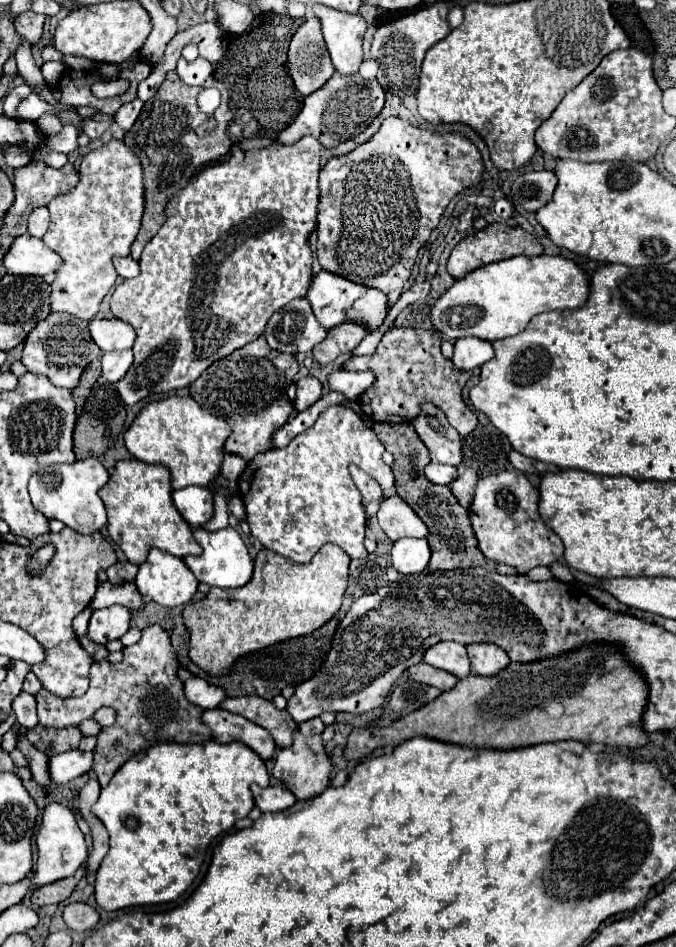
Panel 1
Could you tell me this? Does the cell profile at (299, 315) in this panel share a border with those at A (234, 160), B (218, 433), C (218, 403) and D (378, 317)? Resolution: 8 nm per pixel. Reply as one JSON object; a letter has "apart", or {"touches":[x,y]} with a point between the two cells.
{"A":{"touches":[278,309]},"B":"apart","C":{"touches":[276,350]},"D":{"touches":[315,315]}}

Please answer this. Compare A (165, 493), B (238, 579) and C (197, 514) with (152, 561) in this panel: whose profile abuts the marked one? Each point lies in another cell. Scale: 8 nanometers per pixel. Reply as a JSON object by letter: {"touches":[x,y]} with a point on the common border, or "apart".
{"A":{"touches":[163,551]},"B":{"touches":[191,570]},"C":"apart"}

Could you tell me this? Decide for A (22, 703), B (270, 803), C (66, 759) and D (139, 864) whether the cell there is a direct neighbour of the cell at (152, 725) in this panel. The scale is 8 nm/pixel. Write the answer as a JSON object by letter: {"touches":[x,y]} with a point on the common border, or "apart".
{"A":{"touches":[36,709]},"B":"apart","C":{"touches":[92,759]},"D":{"touches":[150,747]}}

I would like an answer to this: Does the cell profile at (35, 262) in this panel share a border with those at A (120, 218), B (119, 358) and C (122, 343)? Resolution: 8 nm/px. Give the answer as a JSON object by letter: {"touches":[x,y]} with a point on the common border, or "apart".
{"A":{"touches":[54,251]},"B":"apart","C":"apart"}

